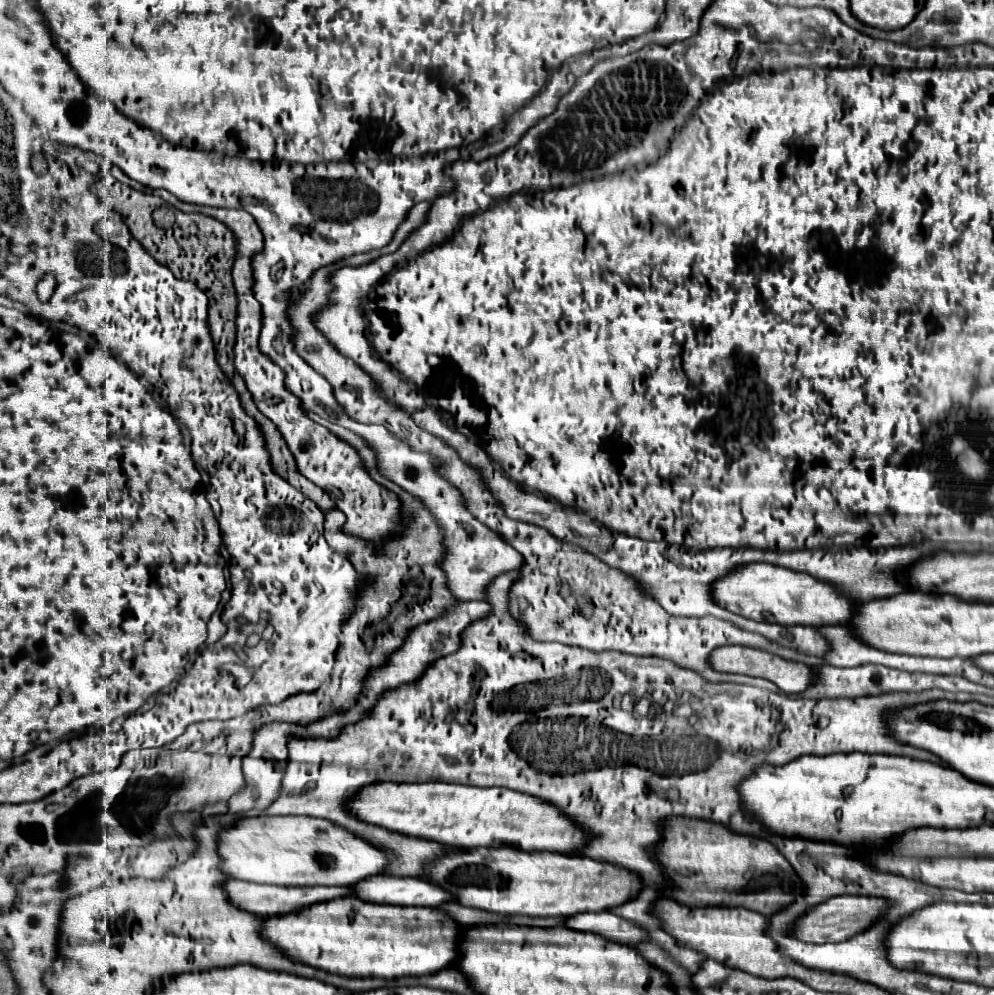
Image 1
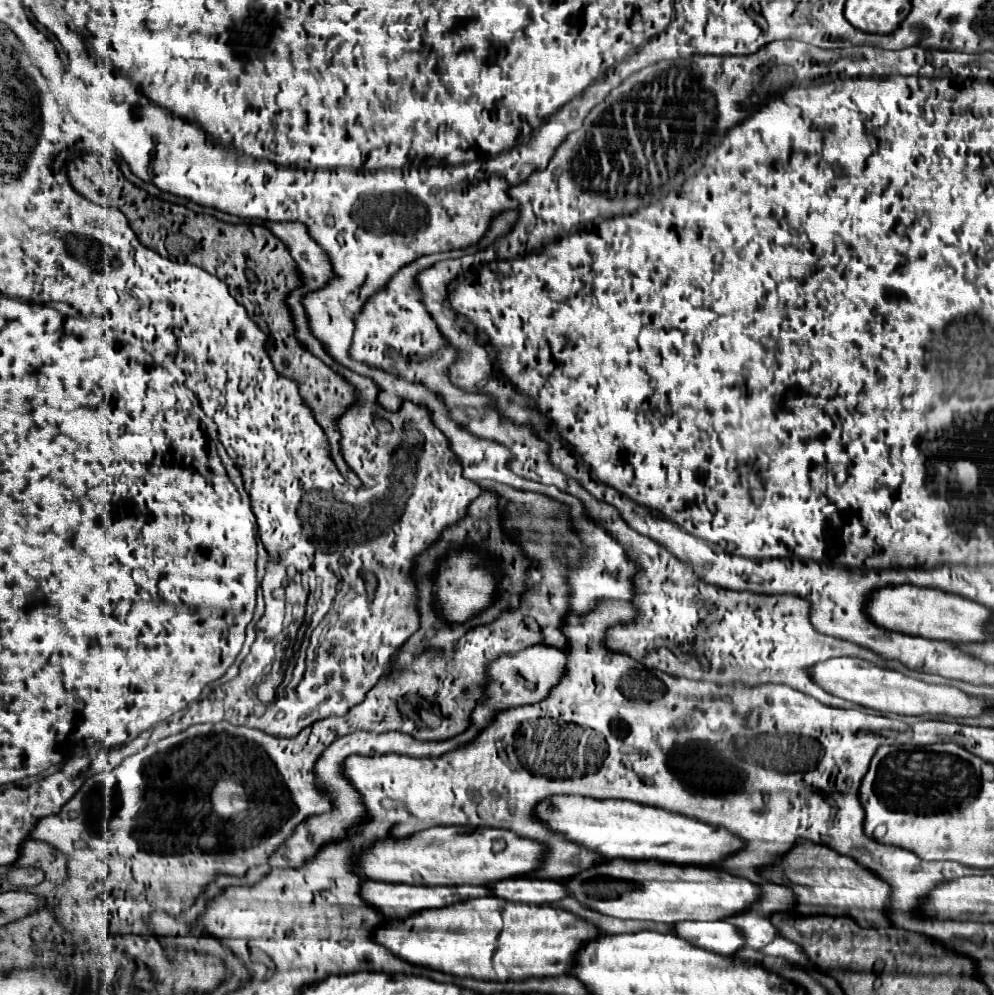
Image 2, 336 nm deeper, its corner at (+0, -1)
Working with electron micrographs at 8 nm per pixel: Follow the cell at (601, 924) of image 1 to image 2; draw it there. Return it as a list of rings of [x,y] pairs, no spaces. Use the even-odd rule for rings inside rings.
[[[680,921],[674,923],[672,933],[694,947],[718,953],[718,955],[734,955],[742,947],[742,935],[736,927],[724,921]]]

